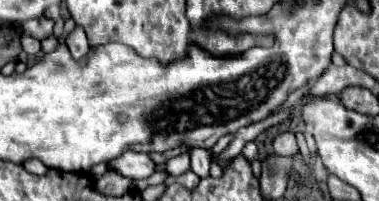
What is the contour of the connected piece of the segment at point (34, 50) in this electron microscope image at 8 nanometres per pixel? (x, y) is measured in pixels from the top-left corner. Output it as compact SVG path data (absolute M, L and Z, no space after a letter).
M28 34L22 36L22 48L28 56L38 56L40 54L40 42Z

